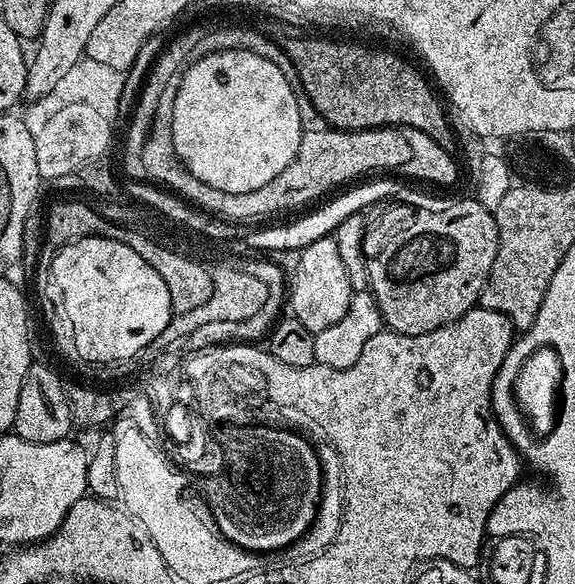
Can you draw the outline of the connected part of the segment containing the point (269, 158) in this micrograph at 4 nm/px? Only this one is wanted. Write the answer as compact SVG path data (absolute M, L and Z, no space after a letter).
M226 50L197 59L180 81L176 104L172 104L172 144L176 144L176 152L188 172L192 172L196 180L212 184L212 188L233 194L252 192L252 188L261 188L268 180L276 180L276 176L299 157L303 133L296 96L288 80L284 80L284 72L280 72L272 60L256 56L256 52Z

